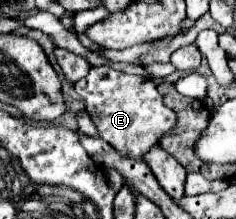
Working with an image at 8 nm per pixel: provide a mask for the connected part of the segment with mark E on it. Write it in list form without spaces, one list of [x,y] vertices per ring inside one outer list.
[[[91,67],[89,75],[75,83],[75,91],[85,99],[87,113],[99,129],[99,137],[127,157],[143,157],[151,145],[157,145],[163,133],[175,125],[175,113],[163,105],[155,81],[125,75],[111,67]]]

